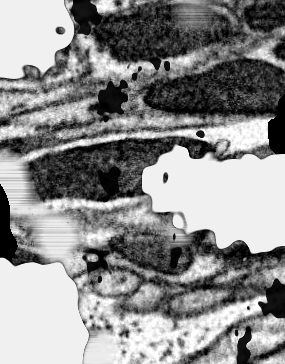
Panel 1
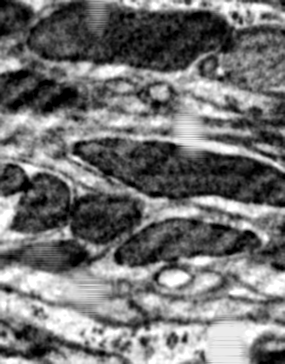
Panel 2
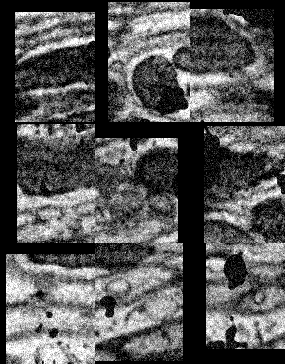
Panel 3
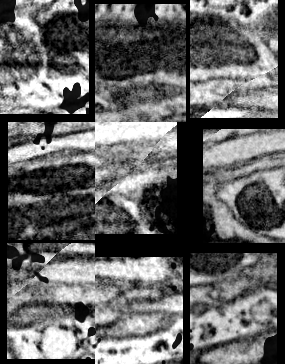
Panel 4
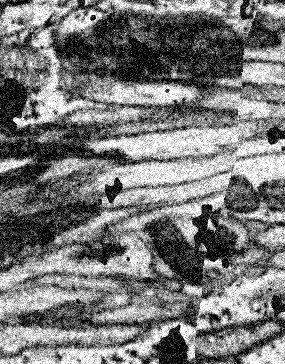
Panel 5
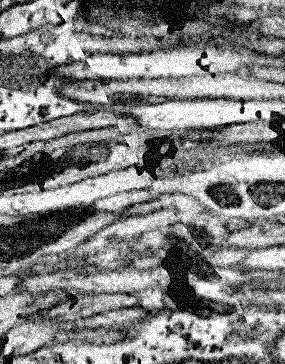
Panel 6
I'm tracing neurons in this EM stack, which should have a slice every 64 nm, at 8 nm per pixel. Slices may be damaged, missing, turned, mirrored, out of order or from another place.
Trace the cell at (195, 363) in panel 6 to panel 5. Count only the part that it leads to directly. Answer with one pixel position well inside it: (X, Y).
(227, 343)

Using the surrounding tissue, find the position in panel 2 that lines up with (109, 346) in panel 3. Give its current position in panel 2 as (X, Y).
(73, 349)

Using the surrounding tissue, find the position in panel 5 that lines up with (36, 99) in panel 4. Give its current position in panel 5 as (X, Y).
(48, 114)

